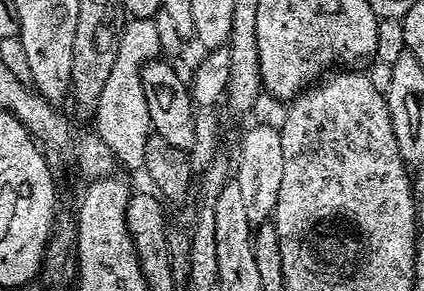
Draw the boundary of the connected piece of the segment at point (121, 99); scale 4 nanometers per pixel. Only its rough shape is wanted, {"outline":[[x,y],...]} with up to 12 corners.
{"outline":[[129,19],[92,126],[130,170],[152,137],[142,67],[154,20]]}

